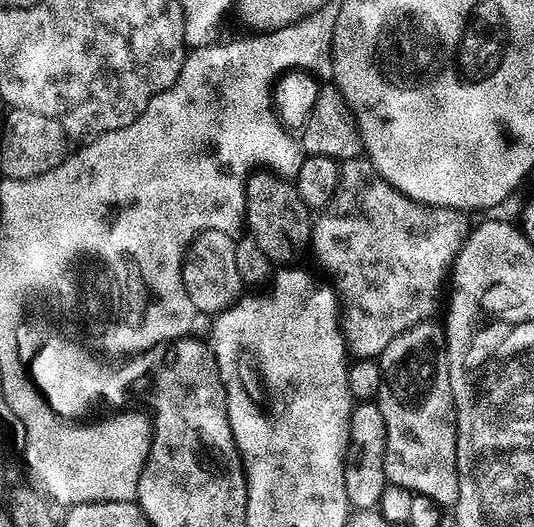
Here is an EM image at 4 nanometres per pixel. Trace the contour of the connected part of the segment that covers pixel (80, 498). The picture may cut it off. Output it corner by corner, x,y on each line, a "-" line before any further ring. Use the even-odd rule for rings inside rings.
59,420
52,428
36,428
36,436
22,436
24,464
33,485
39,488
53,505
71,506
90,504
97,500
106,502
135,501
138,494
138,478
152,449
152,426
141,421
108,420
90,427
66,424

